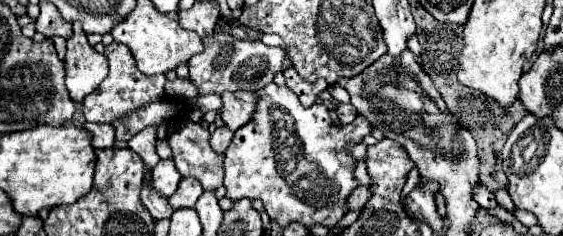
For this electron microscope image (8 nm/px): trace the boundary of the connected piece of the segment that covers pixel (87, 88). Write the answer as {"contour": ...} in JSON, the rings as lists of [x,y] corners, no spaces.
{"contour":[[[80,22],[72,24],[74,34],[68,38],[66,52],[66,88],[72,100],[82,102],[84,96],[98,88],[108,74],[108,62],[104,54],[98,54],[86,40],[86,34]]]}

